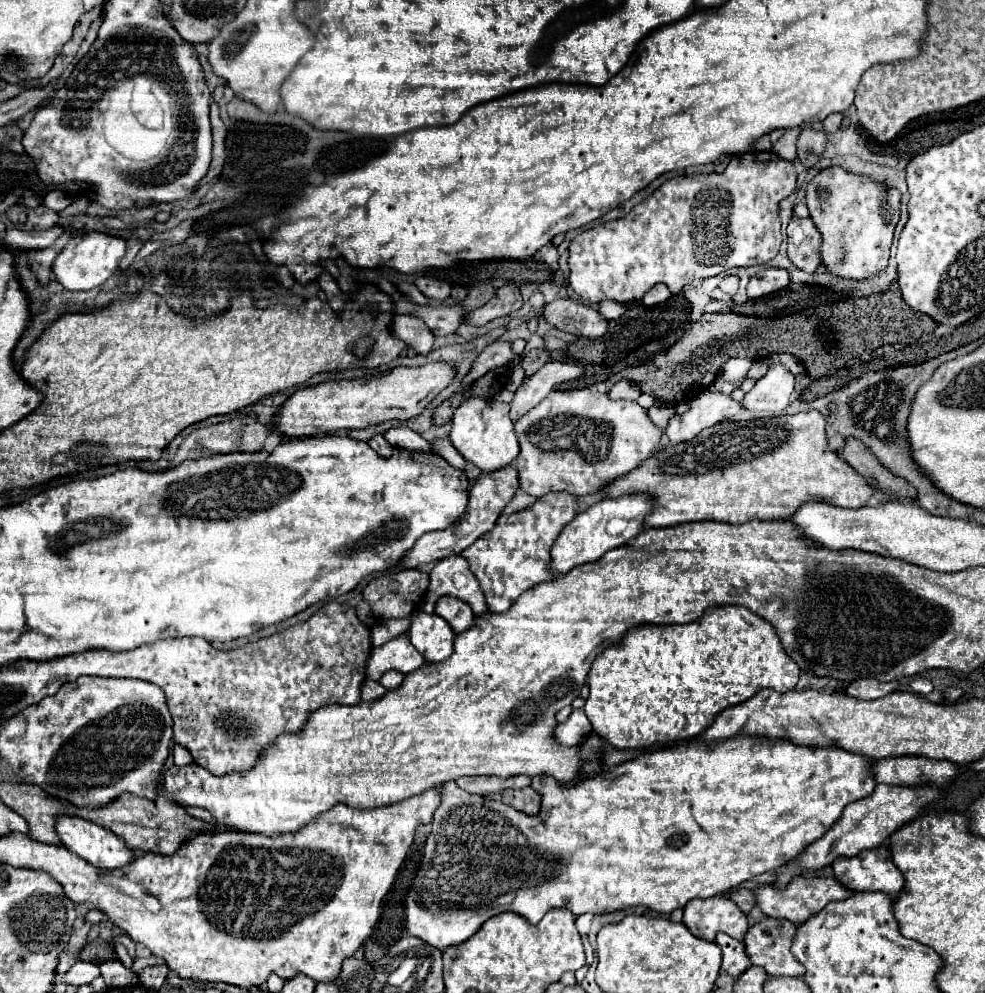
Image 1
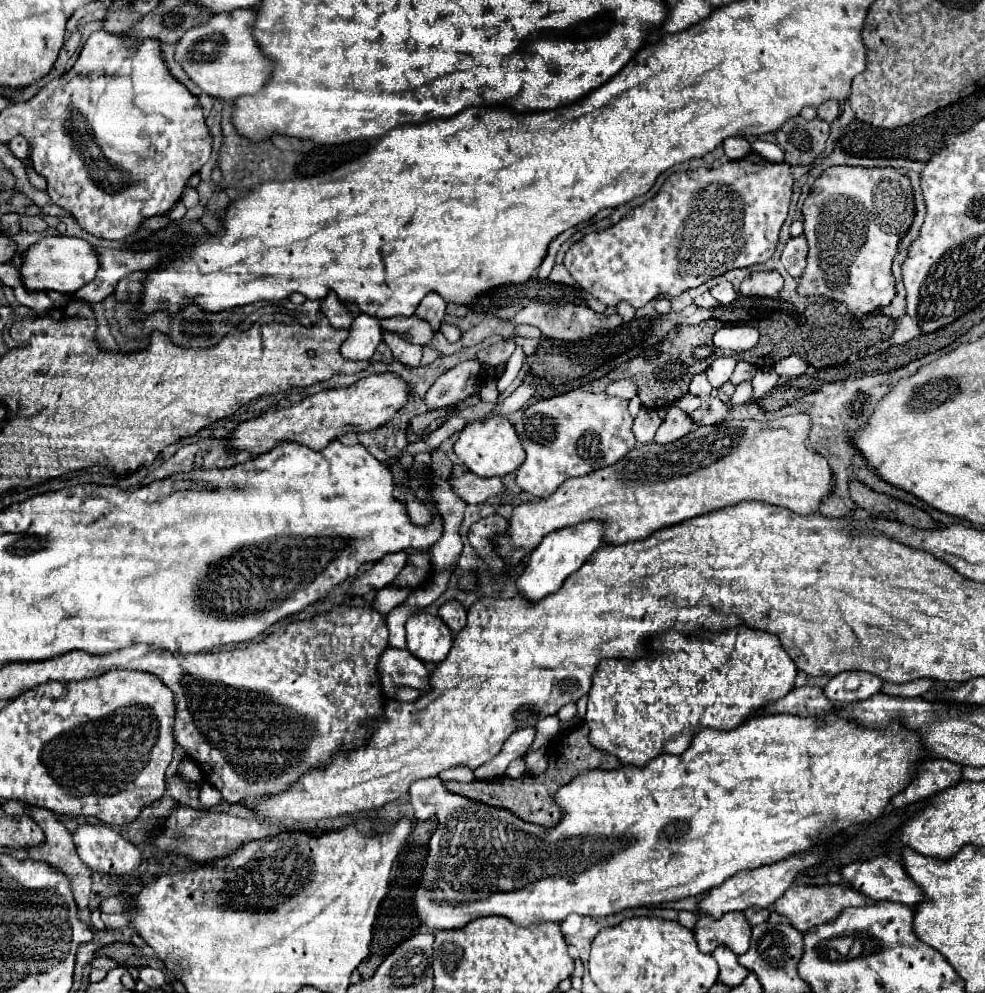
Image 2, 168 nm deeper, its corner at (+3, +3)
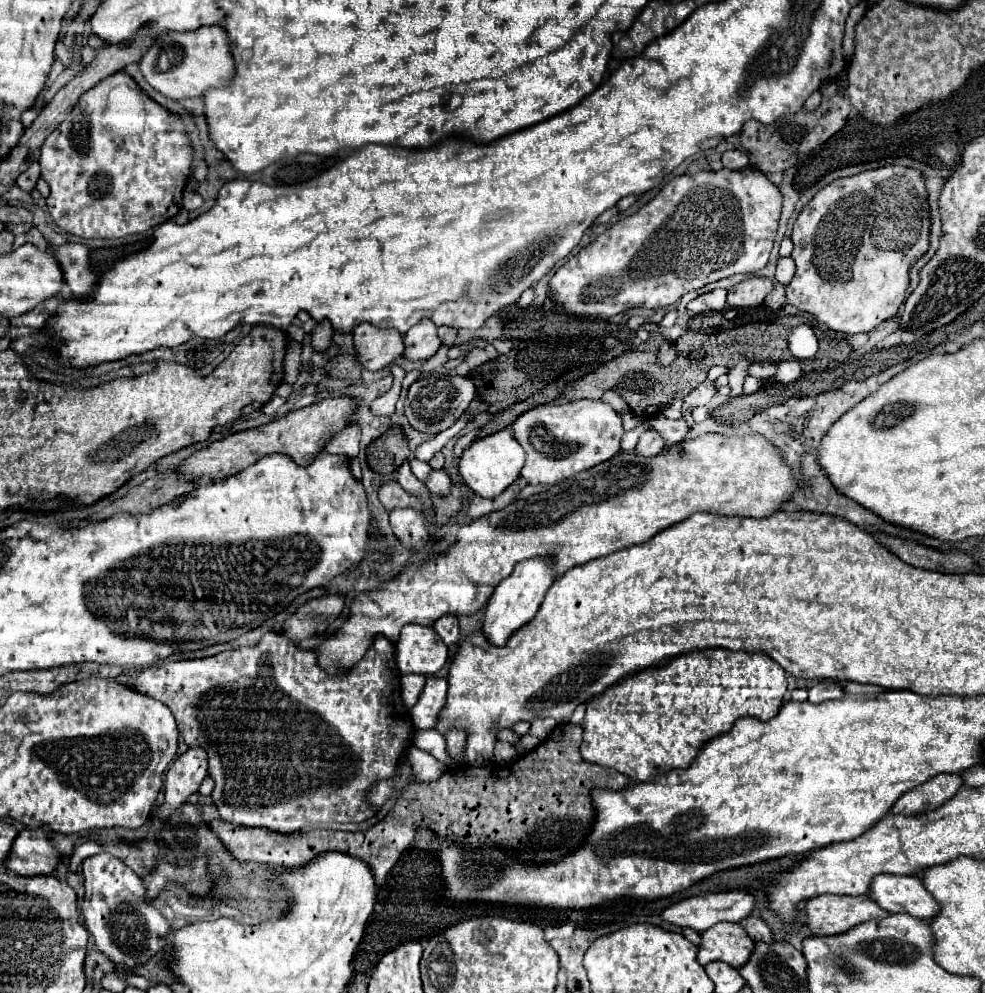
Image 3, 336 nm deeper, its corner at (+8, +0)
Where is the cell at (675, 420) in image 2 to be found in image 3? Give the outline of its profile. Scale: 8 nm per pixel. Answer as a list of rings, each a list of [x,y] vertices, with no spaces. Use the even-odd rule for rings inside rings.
[[[646,431],[642,437],[640,437],[640,441],[638,441],[638,445],[636,445],[636,451],[640,453],[640,455],[644,455],[644,457],[652,457],[652,455],[656,455],[656,453],[660,453],[662,449],[666,447],[666,441],[662,439],[662,435],[658,433],[658,431]]]

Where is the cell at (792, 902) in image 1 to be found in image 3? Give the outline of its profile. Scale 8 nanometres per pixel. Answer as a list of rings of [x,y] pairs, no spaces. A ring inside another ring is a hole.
[[[818,895],[806,903],[806,925],[812,935],[838,935],[862,921],[886,917],[886,913],[870,897]]]

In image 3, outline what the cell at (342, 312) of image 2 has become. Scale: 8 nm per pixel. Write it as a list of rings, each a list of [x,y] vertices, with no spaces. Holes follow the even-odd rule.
[[[328,319],[318,321],[318,323],[314,325],[314,329],[312,329],[312,347],[318,349],[318,351],[324,351],[324,349],[328,349],[328,347],[334,343],[332,337],[334,337],[334,327],[332,327],[332,323],[330,323]]]

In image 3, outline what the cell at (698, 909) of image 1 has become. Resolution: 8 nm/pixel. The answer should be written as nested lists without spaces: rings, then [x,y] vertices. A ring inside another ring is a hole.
[[[718,923],[718,925],[710,927],[708,931],[704,931],[700,935],[700,939],[702,939],[702,943],[698,947],[698,961],[702,965],[718,959],[718,961],[726,961],[728,965],[738,969],[738,967],[742,967],[742,963],[746,963],[746,959],[752,953],[752,947],[754,947],[754,941],[746,935],[746,931],[742,931],[740,923]]]

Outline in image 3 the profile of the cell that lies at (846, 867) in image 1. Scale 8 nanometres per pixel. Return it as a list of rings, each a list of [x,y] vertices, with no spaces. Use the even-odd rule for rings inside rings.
[[[876,875],[870,885],[870,897],[888,913],[910,913],[918,919],[932,919],[938,911],[938,903],[916,875]]]

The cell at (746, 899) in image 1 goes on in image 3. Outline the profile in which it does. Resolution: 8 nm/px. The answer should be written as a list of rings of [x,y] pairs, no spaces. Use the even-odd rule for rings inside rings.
[[[746,917],[740,921],[740,925],[746,929],[746,933],[754,939],[754,941],[766,941],[766,943],[772,943],[772,933],[770,933],[770,927],[768,923],[762,919],[762,917]]]

